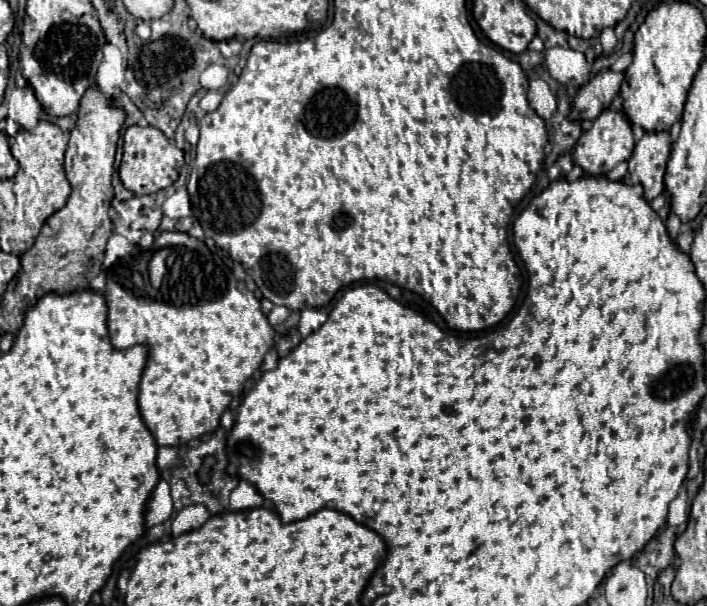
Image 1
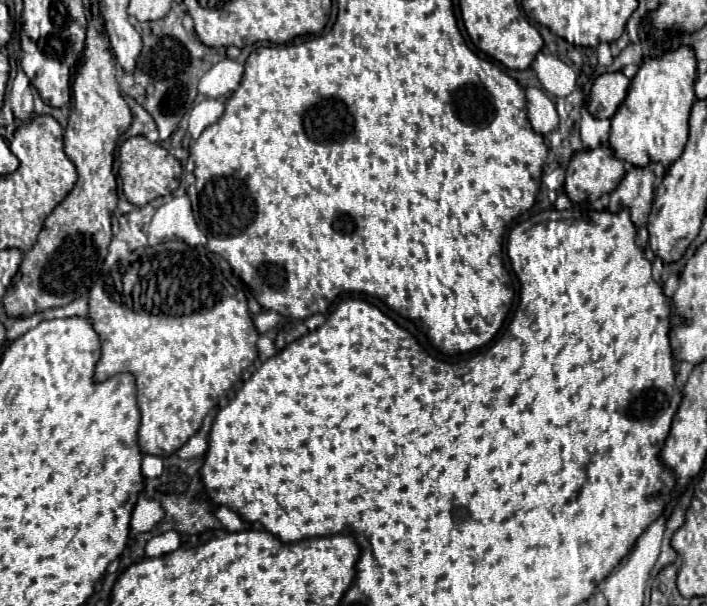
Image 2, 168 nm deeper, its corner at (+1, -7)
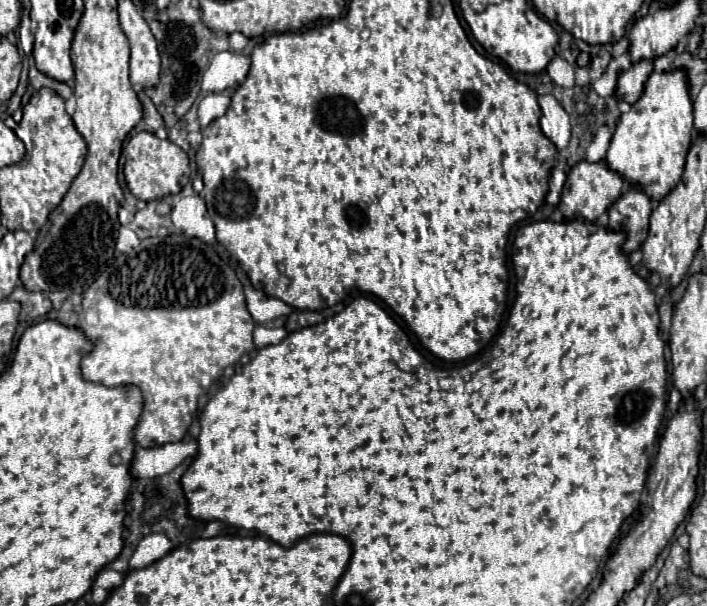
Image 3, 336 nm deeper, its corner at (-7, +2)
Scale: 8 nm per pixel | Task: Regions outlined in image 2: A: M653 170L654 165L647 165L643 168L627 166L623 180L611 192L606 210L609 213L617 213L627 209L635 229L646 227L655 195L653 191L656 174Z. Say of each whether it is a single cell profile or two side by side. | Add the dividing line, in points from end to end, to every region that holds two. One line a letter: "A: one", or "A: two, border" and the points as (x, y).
A: one

